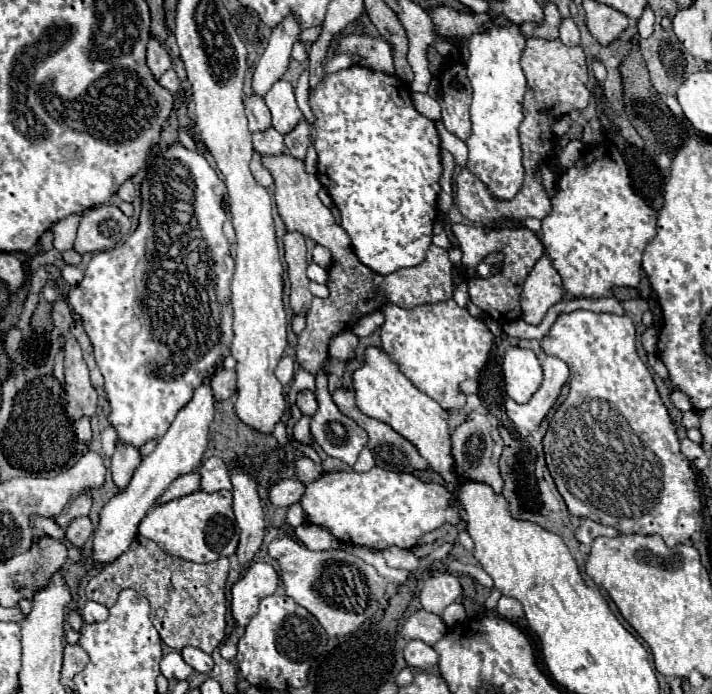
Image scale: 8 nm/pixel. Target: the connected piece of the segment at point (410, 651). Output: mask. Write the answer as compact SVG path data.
M408 642L404 648L404 660L410 668L422 668L428 670L438 664L438 654L434 652L432 646L426 646L424 642Z

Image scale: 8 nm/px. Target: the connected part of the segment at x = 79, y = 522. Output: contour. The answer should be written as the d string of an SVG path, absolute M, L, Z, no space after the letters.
M78 516L78 518L72 518L68 528L66 528L66 536L72 544L76 546L84 546L86 538L92 534L92 522L88 516Z

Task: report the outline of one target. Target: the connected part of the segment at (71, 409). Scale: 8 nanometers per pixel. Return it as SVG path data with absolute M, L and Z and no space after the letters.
M68 336L64 346L64 368L66 368L66 412L72 420L80 416L92 416L96 412L98 394L90 384L88 368L82 358L78 342Z

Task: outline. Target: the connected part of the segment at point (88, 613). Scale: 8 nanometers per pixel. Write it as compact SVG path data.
M88 600L84 610L82 610L82 616L84 616L84 622L88 622L88 624L92 624L92 622L104 622L108 618L108 608L104 604Z

